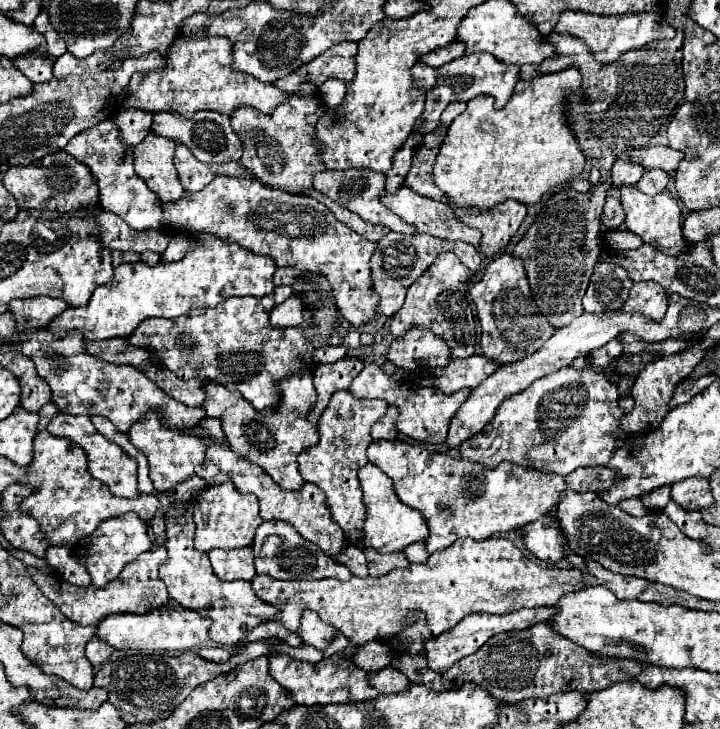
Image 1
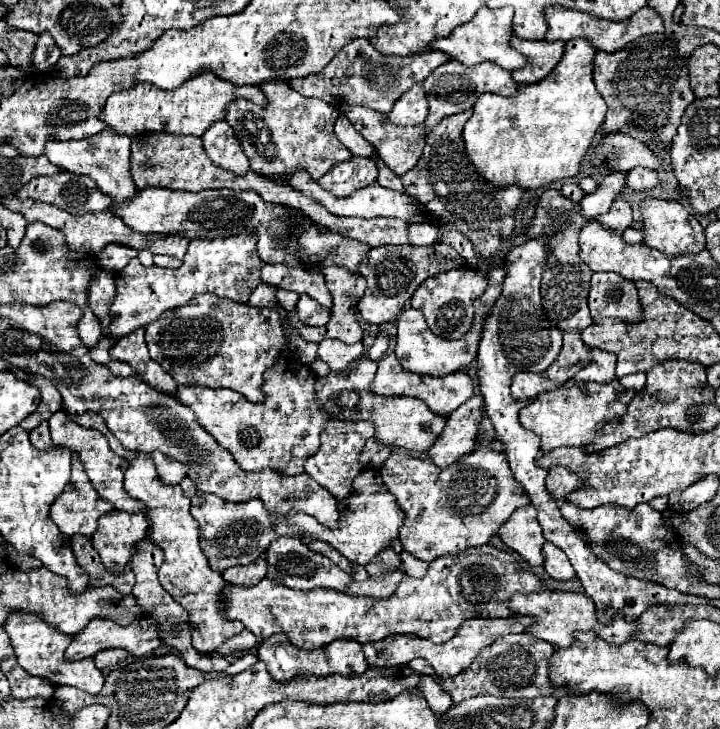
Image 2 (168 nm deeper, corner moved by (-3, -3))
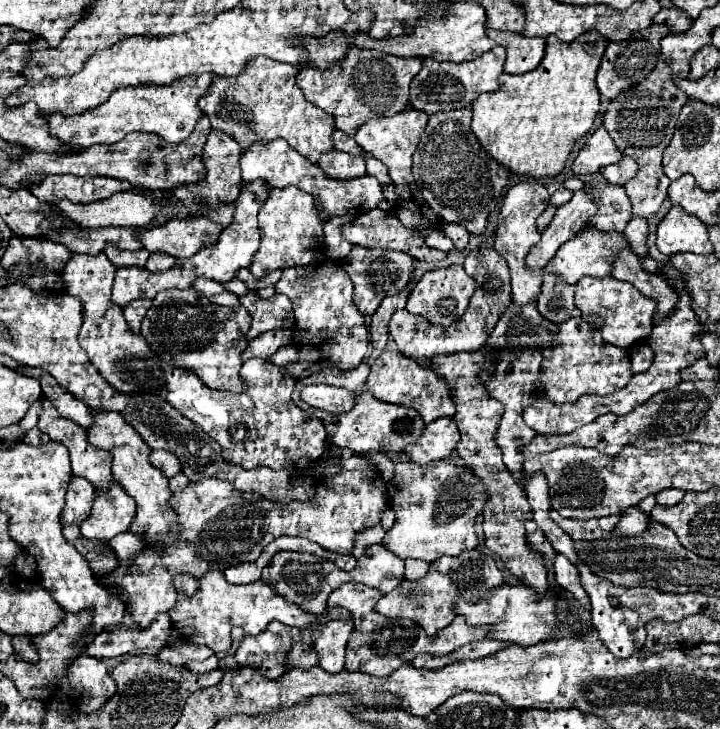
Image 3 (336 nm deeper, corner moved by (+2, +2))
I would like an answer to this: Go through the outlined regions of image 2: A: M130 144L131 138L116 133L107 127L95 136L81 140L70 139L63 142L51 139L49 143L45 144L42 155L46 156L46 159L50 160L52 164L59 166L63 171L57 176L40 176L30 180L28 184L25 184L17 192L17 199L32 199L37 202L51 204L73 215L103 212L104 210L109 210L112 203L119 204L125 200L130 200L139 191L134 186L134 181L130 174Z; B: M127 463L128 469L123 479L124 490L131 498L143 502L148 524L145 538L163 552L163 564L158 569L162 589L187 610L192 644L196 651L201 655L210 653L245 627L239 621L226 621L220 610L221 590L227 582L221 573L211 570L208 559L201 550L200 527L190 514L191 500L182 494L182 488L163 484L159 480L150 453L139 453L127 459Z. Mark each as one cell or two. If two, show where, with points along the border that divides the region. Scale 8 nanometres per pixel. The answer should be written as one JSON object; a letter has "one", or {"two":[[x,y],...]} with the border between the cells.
{"A":{"two":[[63,171],[67,170],[87,175],[100,190],[112,198],[113,202]]},"B":"one"}

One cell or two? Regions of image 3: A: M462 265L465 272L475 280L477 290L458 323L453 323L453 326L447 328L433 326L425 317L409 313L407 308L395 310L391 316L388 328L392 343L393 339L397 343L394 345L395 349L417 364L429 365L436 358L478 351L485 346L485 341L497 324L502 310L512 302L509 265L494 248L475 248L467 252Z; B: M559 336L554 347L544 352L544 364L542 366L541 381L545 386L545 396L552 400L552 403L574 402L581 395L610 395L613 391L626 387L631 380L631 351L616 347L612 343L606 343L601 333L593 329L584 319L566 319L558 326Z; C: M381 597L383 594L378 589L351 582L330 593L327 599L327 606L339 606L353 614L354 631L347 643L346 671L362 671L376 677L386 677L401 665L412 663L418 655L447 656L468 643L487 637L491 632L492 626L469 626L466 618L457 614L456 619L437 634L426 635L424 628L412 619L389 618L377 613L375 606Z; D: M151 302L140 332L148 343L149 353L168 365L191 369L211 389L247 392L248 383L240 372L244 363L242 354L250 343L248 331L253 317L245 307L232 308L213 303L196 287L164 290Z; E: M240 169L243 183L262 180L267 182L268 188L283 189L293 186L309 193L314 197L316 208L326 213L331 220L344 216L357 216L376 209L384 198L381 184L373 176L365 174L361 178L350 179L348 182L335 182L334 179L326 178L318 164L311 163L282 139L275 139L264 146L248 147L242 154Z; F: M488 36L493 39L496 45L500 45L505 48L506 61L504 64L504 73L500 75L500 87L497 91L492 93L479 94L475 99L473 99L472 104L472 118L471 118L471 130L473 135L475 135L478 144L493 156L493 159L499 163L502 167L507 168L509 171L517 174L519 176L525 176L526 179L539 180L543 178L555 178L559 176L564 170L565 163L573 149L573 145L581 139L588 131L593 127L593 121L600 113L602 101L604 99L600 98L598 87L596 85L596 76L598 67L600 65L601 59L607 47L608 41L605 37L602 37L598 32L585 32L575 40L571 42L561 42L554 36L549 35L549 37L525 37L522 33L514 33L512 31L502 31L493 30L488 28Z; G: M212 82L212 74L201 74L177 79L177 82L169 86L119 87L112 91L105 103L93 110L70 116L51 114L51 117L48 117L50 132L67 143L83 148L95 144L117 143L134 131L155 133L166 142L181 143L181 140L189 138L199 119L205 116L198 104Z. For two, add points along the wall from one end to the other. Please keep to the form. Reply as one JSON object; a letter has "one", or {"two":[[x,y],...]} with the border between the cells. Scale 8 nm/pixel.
{"A":"one","B":"one","C":"one","D":"one","E":"one","F":{"two":[[546,38],[544,55],[534,69],[520,74],[504,72]]},"G":"one"}

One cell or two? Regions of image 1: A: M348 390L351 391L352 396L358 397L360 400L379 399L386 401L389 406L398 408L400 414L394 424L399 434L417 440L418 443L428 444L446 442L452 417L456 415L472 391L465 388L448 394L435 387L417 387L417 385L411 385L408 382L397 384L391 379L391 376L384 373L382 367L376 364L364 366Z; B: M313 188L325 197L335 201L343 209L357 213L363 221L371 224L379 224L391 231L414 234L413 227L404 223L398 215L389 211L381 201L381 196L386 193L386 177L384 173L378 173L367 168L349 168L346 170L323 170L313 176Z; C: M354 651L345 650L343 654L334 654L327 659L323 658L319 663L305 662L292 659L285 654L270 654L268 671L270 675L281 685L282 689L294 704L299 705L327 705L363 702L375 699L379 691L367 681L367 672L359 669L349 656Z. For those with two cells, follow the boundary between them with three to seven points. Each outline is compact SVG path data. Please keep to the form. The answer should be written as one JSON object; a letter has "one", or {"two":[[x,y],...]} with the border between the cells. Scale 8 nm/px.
{"A":"one","B":"one","C":"one"}

